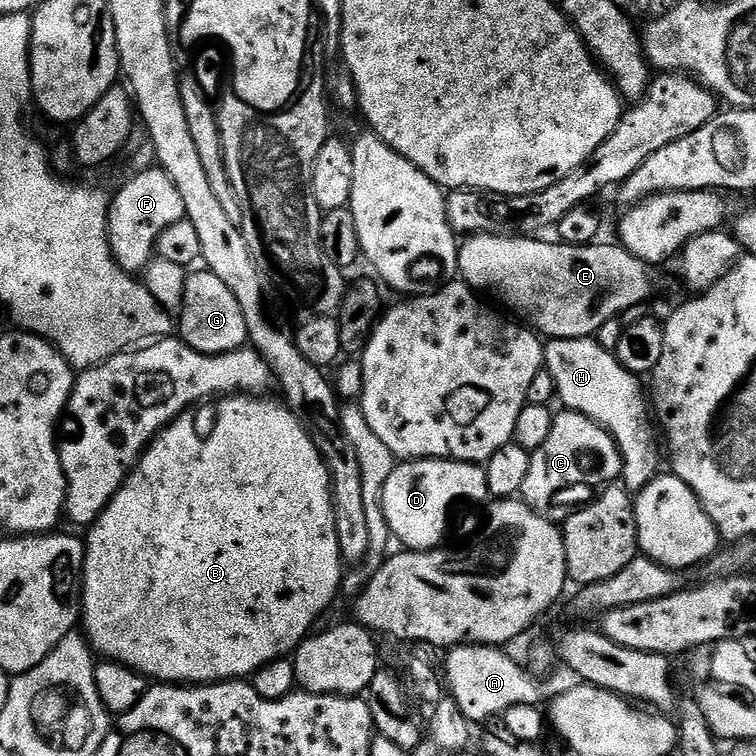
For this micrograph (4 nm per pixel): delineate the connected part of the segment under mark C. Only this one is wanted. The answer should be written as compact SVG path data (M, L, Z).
M560 410L552 417L550 426L550 438L538 446L538 450L532 453L530 458L530 471L526 474L526 482L522 482L520 496L524 503L529 504L531 508L544 510L544 507L559 494L563 488L576 488L579 484L600 484L599 486L612 486L621 479L623 470L623 458L620 456L619 446L616 440L611 436L607 429L602 425L596 424L588 416L581 413Z

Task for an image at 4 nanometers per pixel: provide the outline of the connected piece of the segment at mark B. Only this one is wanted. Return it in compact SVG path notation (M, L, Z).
M228 394L215 403L204 402L187 408L153 438L118 494L110 498L100 517L87 529L88 536L84 540L82 632L97 657L124 664L153 681L177 686L251 678L252 687L263 700L281 700L297 687L295 663L291 659L276 659L287 652L288 655L295 653L296 647L317 627L316 619L331 606L340 588L342 561L338 534L334 530L332 491L326 462L288 405L279 399L264 399L268 398L260 394Z

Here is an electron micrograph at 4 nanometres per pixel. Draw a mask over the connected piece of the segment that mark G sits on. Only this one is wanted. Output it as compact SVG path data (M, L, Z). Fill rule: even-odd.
M201 270L187 277L184 282L184 305L178 313L178 336L194 350L217 356L232 352L248 344L246 318L242 318L242 306L230 291L230 286L218 278L218 274Z

